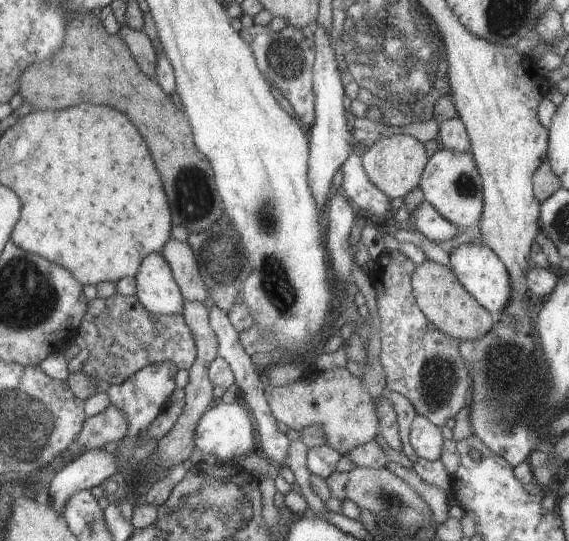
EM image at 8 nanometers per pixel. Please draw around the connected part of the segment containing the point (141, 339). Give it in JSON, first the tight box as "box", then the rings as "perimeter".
{"box":[66,294,196,386],"perimeter":[[[114,294],[106,299],[97,295],[93,300],[88,300],[80,325],[75,329],[72,343],[78,345],[79,352],[72,359],[66,359],[68,371],[84,372],[96,380],[106,381],[110,386],[122,383],[145,365],[163,361],[174,364],[178,371],[187,371],[196,353],[192,332],[186,327],[182,314],[153,314],[138,301],[135,294],[131,296]]]}

